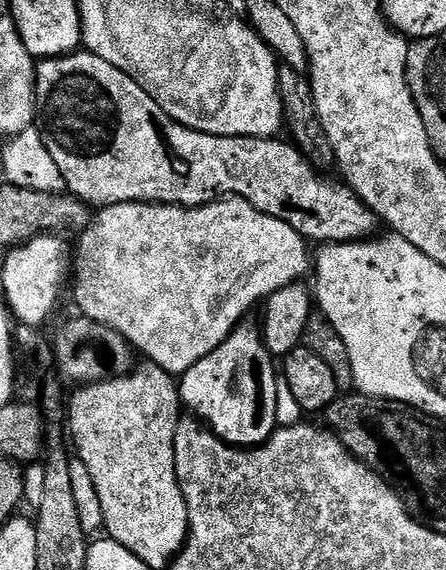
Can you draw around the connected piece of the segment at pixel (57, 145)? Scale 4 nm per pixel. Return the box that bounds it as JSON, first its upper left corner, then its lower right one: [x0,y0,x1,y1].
[36,50,380,245]

